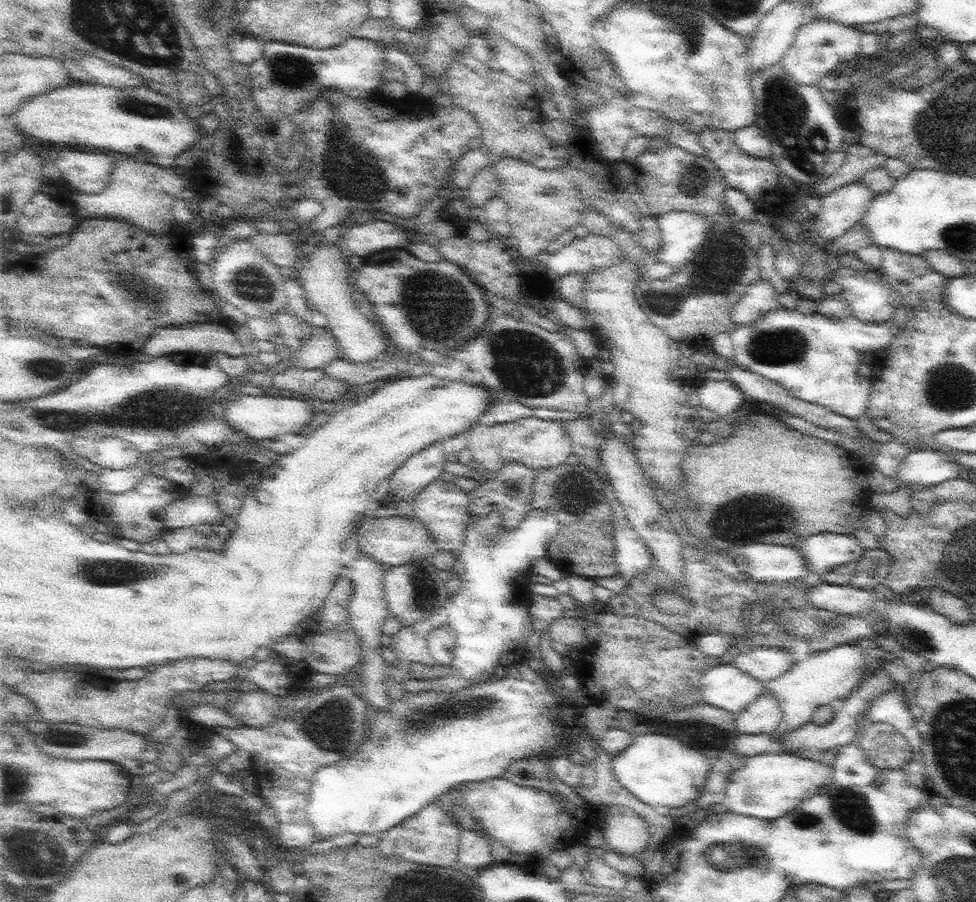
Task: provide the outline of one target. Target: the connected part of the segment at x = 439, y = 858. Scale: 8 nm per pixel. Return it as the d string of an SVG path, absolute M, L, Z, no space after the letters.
M437 800L424 806L418 813L401 822L398 826L387 830L384 838L377 842L377 846L386 856L405 858L406 861L428 866L454 866L458 867L458 849L462 828L452 815L445 813L437 805Z

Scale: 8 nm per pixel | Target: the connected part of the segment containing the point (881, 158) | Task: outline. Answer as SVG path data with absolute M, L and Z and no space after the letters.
M859 142L850 145L846 154L845 163L834 174L823 177L820 182L812 184L816 193L810 192L809 194L822 198L825 194L841 186L860 181L872 169L884 167L889 159L887 154L877 152Z

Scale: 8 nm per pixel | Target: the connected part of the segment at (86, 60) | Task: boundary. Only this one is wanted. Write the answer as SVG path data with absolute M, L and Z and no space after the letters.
M86 56L76 58L76 61L92 78L92 82L118 89L134 89L144 87L145 80L140 75L135 75L128 69L114 66L102 58Z

